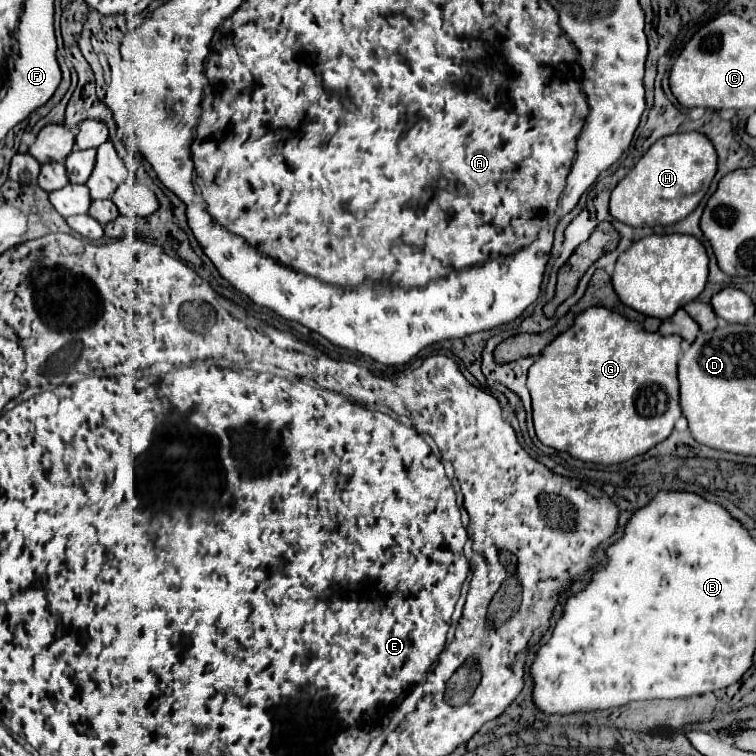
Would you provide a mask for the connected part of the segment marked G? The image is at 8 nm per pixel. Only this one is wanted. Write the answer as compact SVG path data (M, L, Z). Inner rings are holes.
M590 307L584 313L580 313L574 319L574 325L560 333L540 355L538 361L534 361L534 365L528 371L528 389L532 395L532 413L534 413L534 427L536 427L536 435L538 439L548 445L554 447L558 451L568 451L572 457L582 459L582 461L592 461L592 463L602 463L602 465L612 465L612 463L622 463L628 461L636 455L646 453L648 449L652 449L654 445L658 445L660 441L664 441L672 429L676 419L682 417L682 409L680 409L680 383L678 383L678 357L680 357L680 335L658 335L658 333L648 333L642 325L622 317L620 313L614 313L610 309L604 307Z

